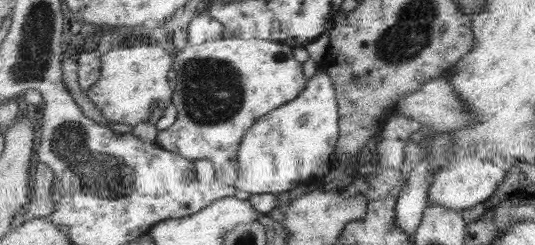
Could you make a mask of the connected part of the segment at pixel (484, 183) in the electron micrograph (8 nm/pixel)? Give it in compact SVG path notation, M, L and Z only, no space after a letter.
M461 157L448 162L436 175L434 175L433 185L429 191L432 204L440 204L444 207L451 207L459 212L464 208L474 207L474 205L490 199L494 191L504 183L506 172L502 167L492 163L491 160L480 159L478 157Z

